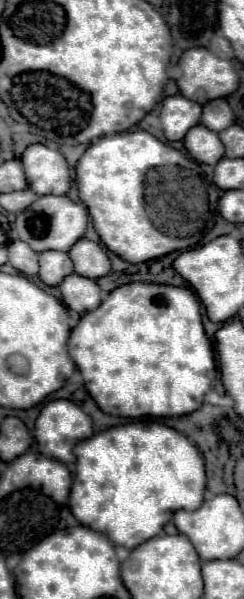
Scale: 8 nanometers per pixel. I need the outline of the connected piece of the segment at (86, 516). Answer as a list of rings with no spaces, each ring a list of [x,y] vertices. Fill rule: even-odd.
[[[151,420],[119,424],[80,441],[73,452],[77,456],[77,470],[69,494],[69,508],[83,526],[105,534],[115,546],[135,548],[141,542],[161,534],[171,512],[197,510],[197,506],[203,502],[207,482],[203,458],[185,434],[169,426]]]

